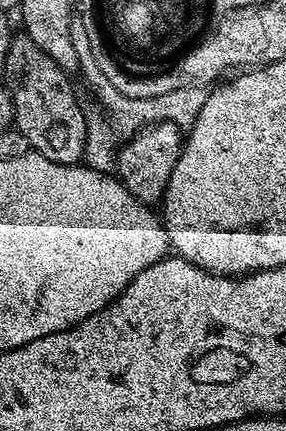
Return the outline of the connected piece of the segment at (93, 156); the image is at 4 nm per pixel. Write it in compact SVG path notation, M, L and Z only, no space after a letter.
M79 20L72 21L71 36L73 52L79 54L77 74L83 77L88 92L99 101L99 106L103 109L103 114L94 115L92 113L87 120L87 143L83 157L86 165L90 166L92 170L110 171L116 165L117 151L120 145L134 138L140 130L156 122L173 122L180 128L190 128L197 120L197 112L201 112L208 96L206 89L198 86L182 86L180 90L165 92L165 96L130 98L117 92L117 88L113 88L113 84L109 84L97 68L95 57L91 54L89 32L84 23L79 23Z

